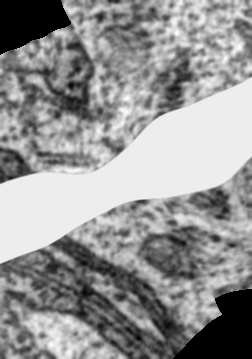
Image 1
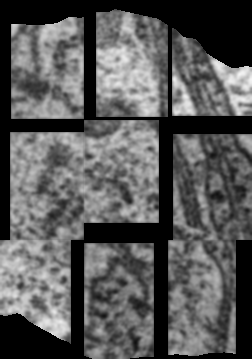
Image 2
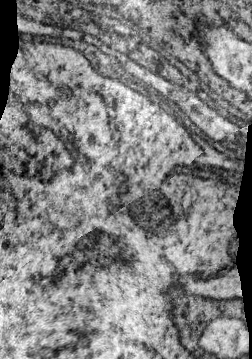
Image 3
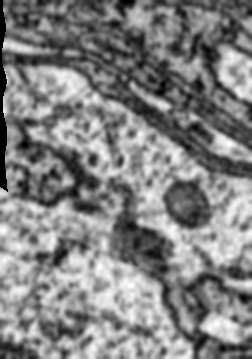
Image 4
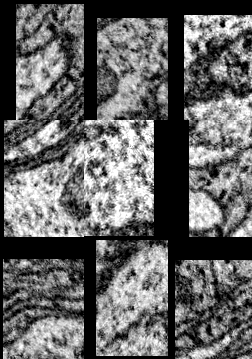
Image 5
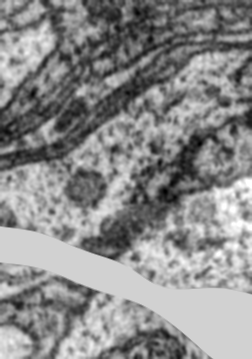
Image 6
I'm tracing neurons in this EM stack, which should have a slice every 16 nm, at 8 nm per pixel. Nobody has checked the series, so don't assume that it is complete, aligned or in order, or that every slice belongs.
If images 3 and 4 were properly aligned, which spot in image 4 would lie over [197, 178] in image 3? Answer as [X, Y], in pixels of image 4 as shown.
[231, 174]

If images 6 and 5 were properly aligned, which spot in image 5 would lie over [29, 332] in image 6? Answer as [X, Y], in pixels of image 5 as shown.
[222, 201]

